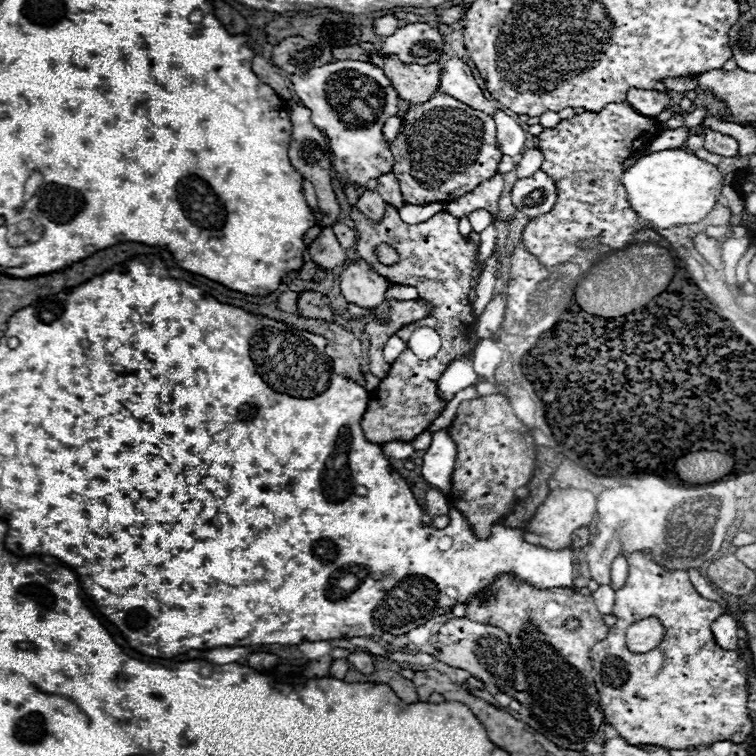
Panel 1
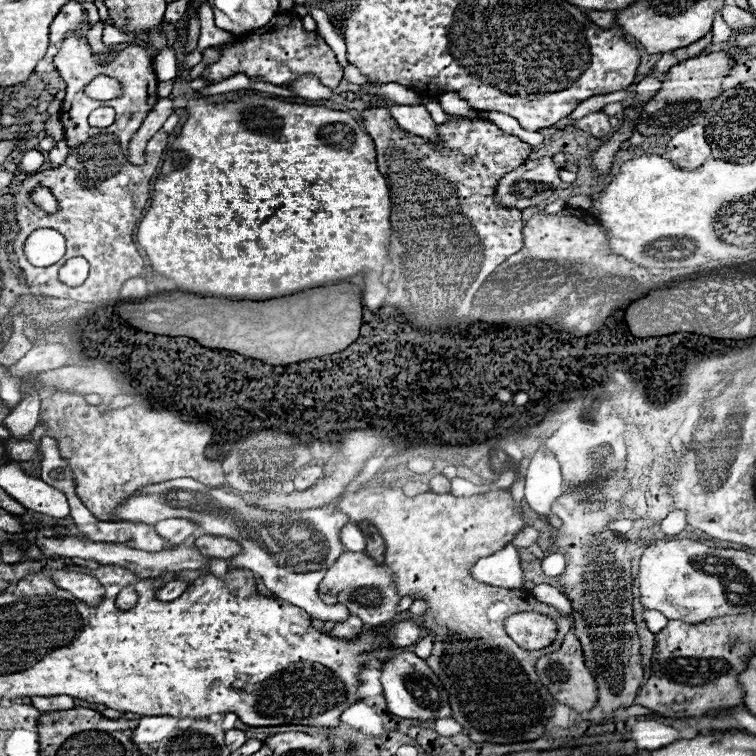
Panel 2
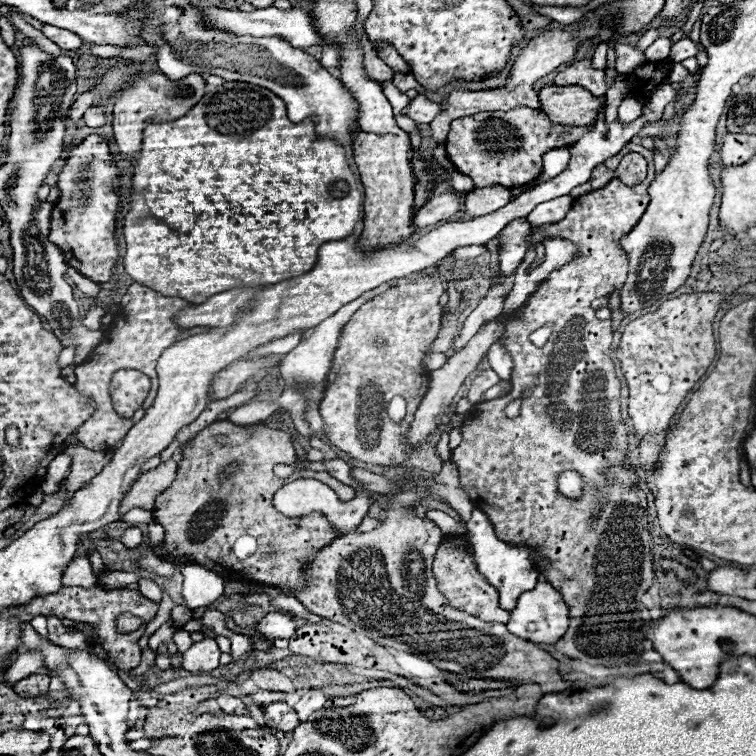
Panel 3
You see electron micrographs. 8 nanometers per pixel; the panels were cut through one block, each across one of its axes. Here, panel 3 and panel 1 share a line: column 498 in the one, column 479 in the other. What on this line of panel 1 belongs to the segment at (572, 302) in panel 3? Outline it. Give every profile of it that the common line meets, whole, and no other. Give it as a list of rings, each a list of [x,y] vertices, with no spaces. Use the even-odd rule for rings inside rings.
[[[502,394],[464,400],[448,432],[458,448],[452,474],[452,504],[462,512],[478,538],[488,538],[492,526],[512,512],[516,502],[514,490],[526,486],[532,478],[536,458],[534,438]]]

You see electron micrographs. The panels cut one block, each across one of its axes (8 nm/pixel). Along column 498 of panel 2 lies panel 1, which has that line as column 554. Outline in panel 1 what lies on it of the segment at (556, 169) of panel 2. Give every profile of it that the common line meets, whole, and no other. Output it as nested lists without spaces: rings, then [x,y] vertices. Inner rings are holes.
[[[542,170],[534,172],[530,178],[516,180],[512,188],[512,204],[528,218],[546,214],[550,208],[554,208],[556,198],[556,182]]]

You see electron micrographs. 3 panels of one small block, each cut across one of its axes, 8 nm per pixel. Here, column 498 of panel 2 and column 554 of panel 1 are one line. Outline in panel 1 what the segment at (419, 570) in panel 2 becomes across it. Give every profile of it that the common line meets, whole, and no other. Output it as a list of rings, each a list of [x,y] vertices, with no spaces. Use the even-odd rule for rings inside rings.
[[[556,488],[550,492],[550,496],[544,500],[544,504],[536,510],[536,514],[532,516],[530,524],[526,526],[524,538],[530,544],[548,548],[548,550],[562,550],[568,548],[572,544],[572,532],[576,528],[588,526],[594,518],[596,512],[596,496],[588,490],[580,490],[580,488]],[[502,576],[492,586],[490,602],[480,606],[474,598],[466,604],[466,616],[474,622],[498,626],[510,636],[510,644],[518,658],[514,664],[516,692],[512,692],[512,698],[532,712],[534,720],[542,726],[540,734],[560,748],[584,750],[604,722],[588,654],[596,642],[606,638],[608,626],[602,622],[594,598],[582,596],[571,588],[540,590],[516,582],[512,576]],[[570,616],[580,620],[580,630],[568,632],[564,628],[564,620]]]

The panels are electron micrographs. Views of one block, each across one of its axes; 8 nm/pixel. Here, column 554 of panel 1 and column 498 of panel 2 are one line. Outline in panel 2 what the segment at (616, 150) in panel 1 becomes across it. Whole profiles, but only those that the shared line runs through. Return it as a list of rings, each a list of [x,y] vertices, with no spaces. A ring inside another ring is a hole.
[[[378,102],[362,110],[362,126],[376,144],[378,168],[388,182],[392,198],[390,260],[394,274],[388,284],[390,292],[386,296],[386,304],[400,306],[418,322],[440,322],[440,314],[444,314],[444,310],[452,310],[452,314],[468,314],[474,294],[484,280],[508,256],[522,248],[522,210],[498,206],[492,200],[492,194],[496,194],[498,180],[504,174],[516,170],[516,166],[522,166],[528,160],[532,152],[530,144],[480,118],[450,118],[436,126],[440,136],[436,142],[424,140],[396,126],[386,102]]]

